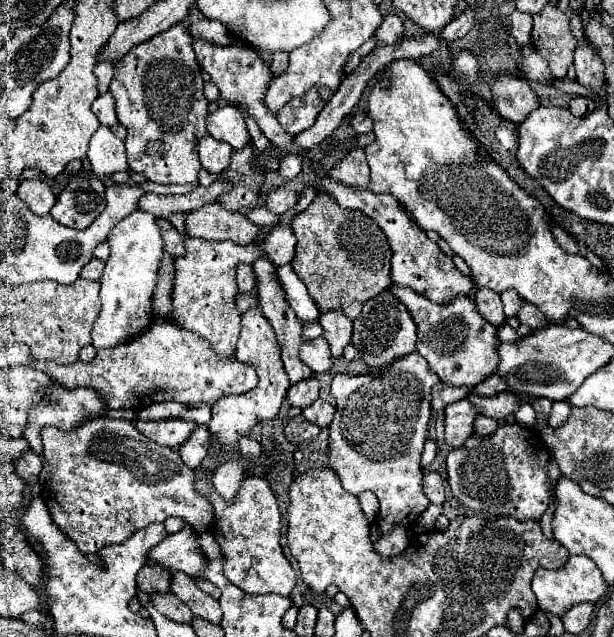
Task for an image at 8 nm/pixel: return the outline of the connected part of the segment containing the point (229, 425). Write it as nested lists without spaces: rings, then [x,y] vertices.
[[[253,308],[253,310],[247,310],[241,314],[241,334],[239,334],[235,358],[243,364],[255,366],[259,384],[241,396],[225,396],[225,398],[217,400],[217,404],[213,404],[209,432],[217,440],[223,454],[233,452],[237,448],[239,438],[247,436],[259,422],[275,418],[281,408],[281,402],[291,386],[291,382],[285,374],[285,368],[283,368],[283,362],[279,358],[279,344],[277,344],[275,332],[259,308]]]

